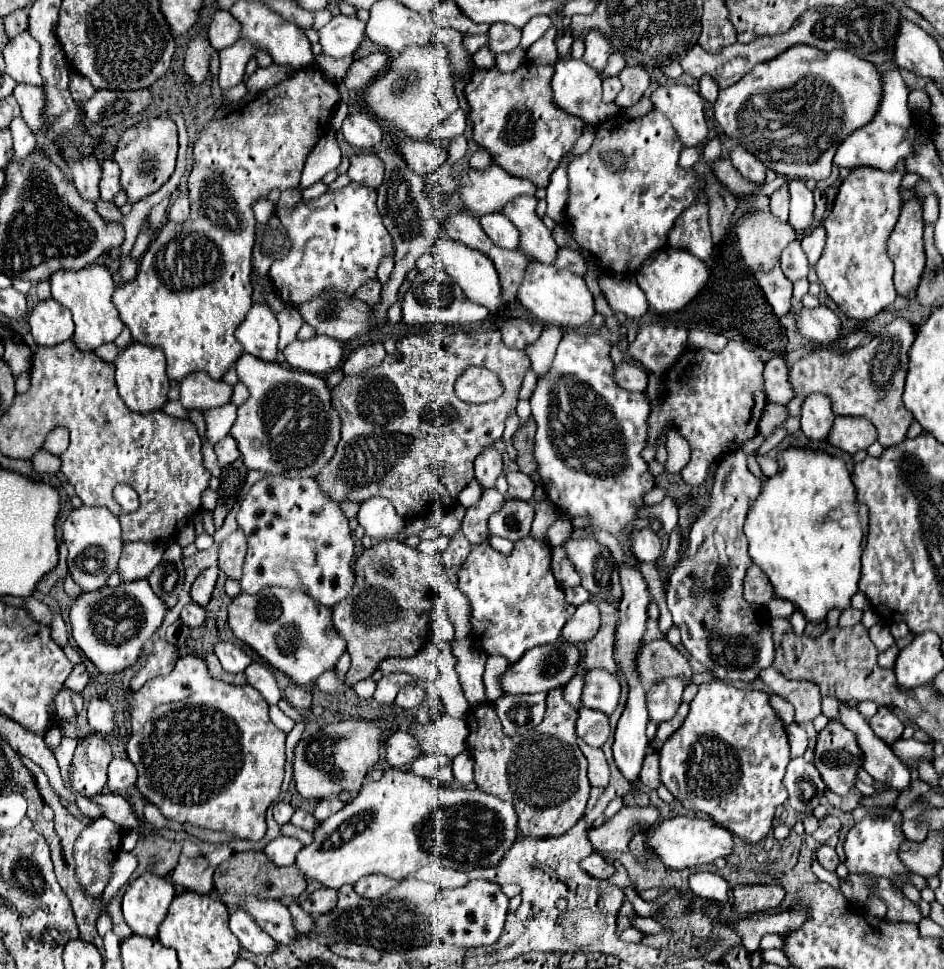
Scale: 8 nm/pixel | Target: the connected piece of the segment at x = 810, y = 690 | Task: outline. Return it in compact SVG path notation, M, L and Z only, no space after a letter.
M774 666L762 670L760 680L766 684L766 688L770 692L792 702L792 706L796 708L794 720L798 724L810 722L822 712L822 708L820 708L822 696L820 696L820 690L816 684L810 684L806 680L788 680Z

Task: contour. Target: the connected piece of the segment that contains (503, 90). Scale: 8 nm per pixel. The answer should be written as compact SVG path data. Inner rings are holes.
M532 62L518 66L514 72L500 72L496 66L490 70L472 66L472 76L464 88L478 146L488 150L500 168L532 180L538 188L548 186L554 168L576 144L586 126L584 120L562 112L554 104L550 96L552 74L554 66L536 66Z

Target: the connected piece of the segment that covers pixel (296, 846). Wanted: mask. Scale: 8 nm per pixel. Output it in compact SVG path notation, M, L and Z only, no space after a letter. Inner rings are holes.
M278 836L274 840L270 840L264 848L264 854L276 864L276 866L292 866L296 860L298 850L302 848L302 844L296 838L288 838L288 836Z

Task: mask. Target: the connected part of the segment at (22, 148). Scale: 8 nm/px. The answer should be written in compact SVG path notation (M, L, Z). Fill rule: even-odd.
M20 116L14 118L14 122L10 124L10 130L12 130L12 136L14 136L14 158L24 160L36 148L36 138Z

